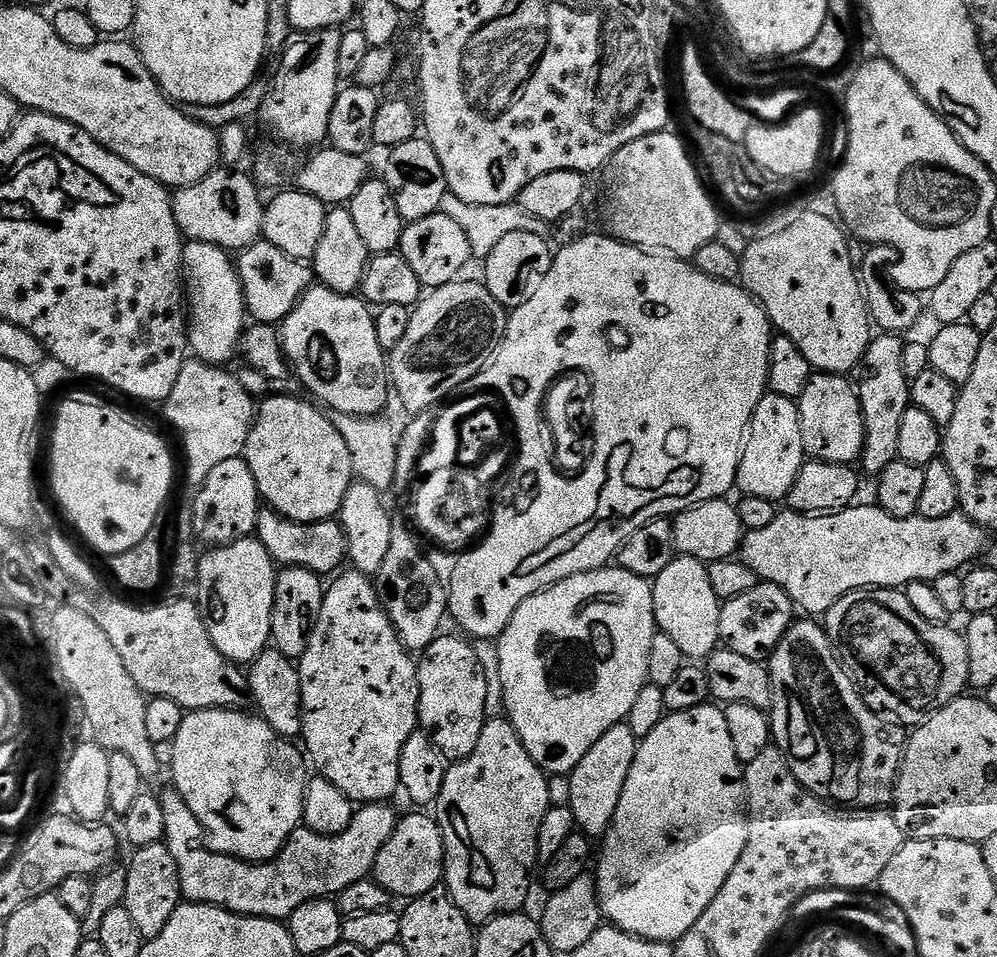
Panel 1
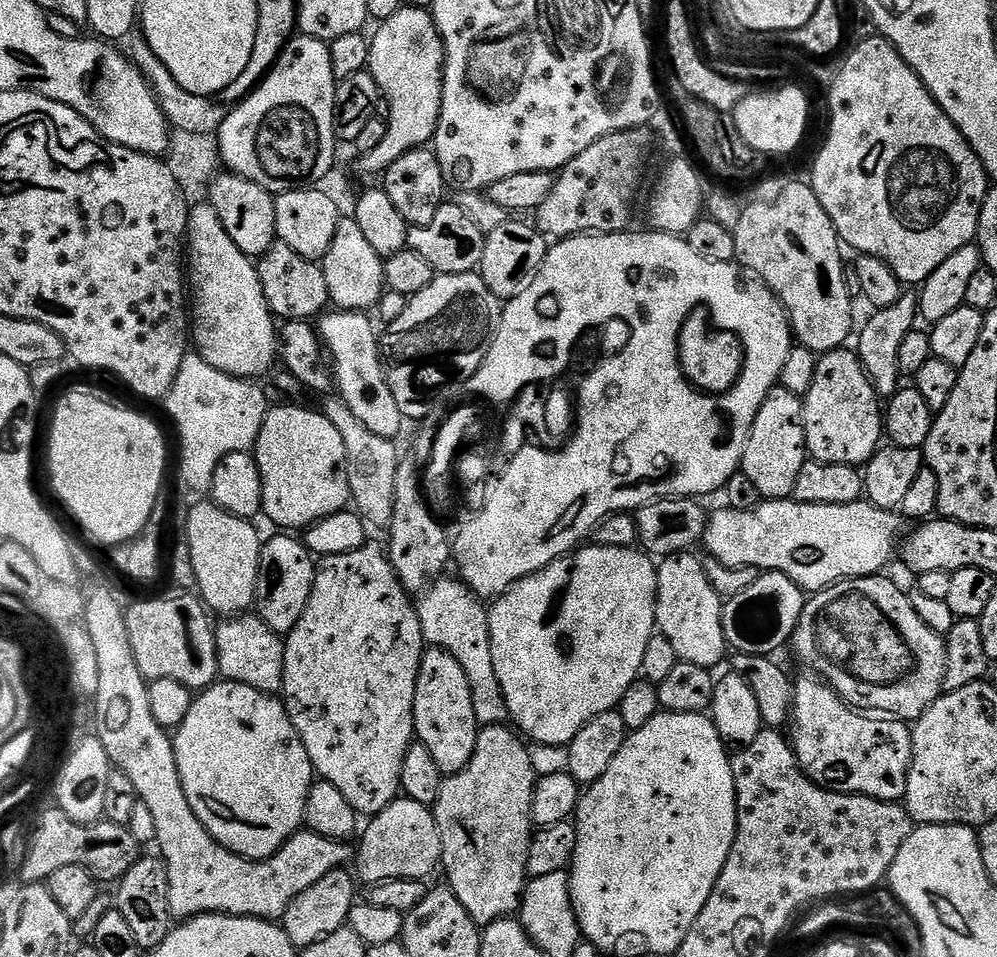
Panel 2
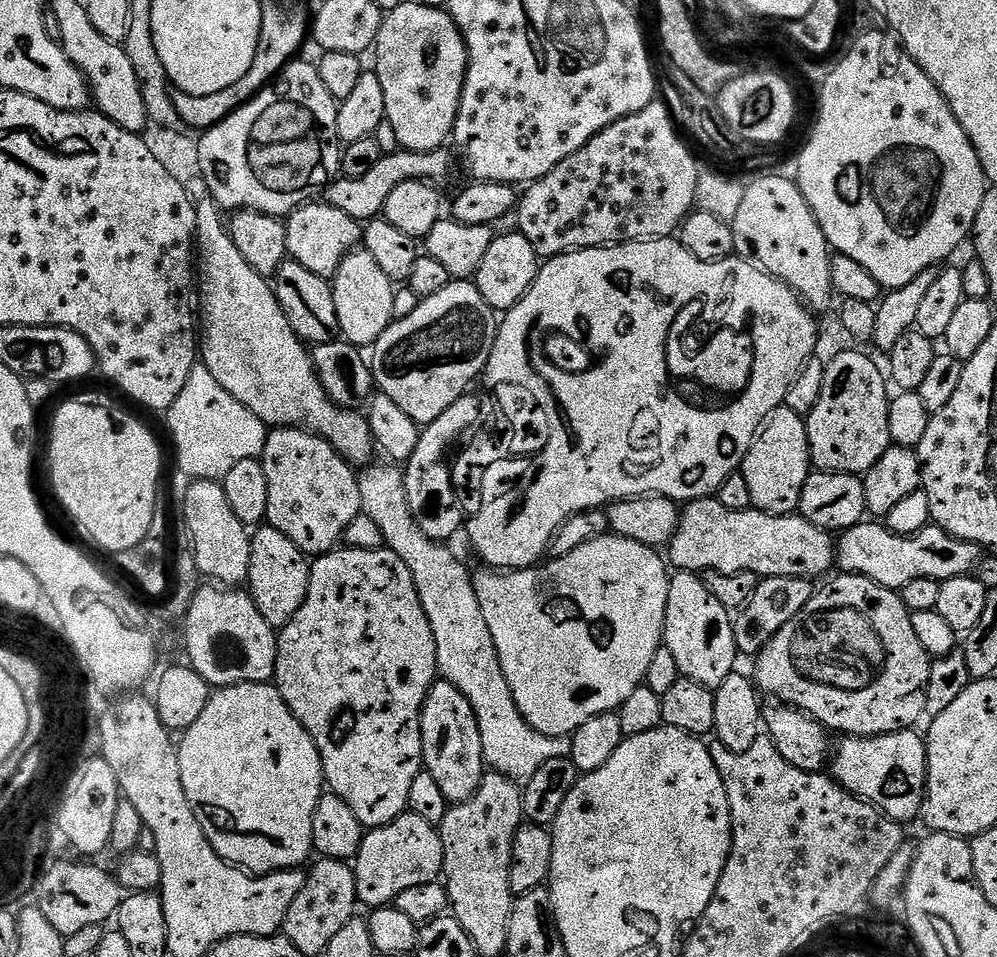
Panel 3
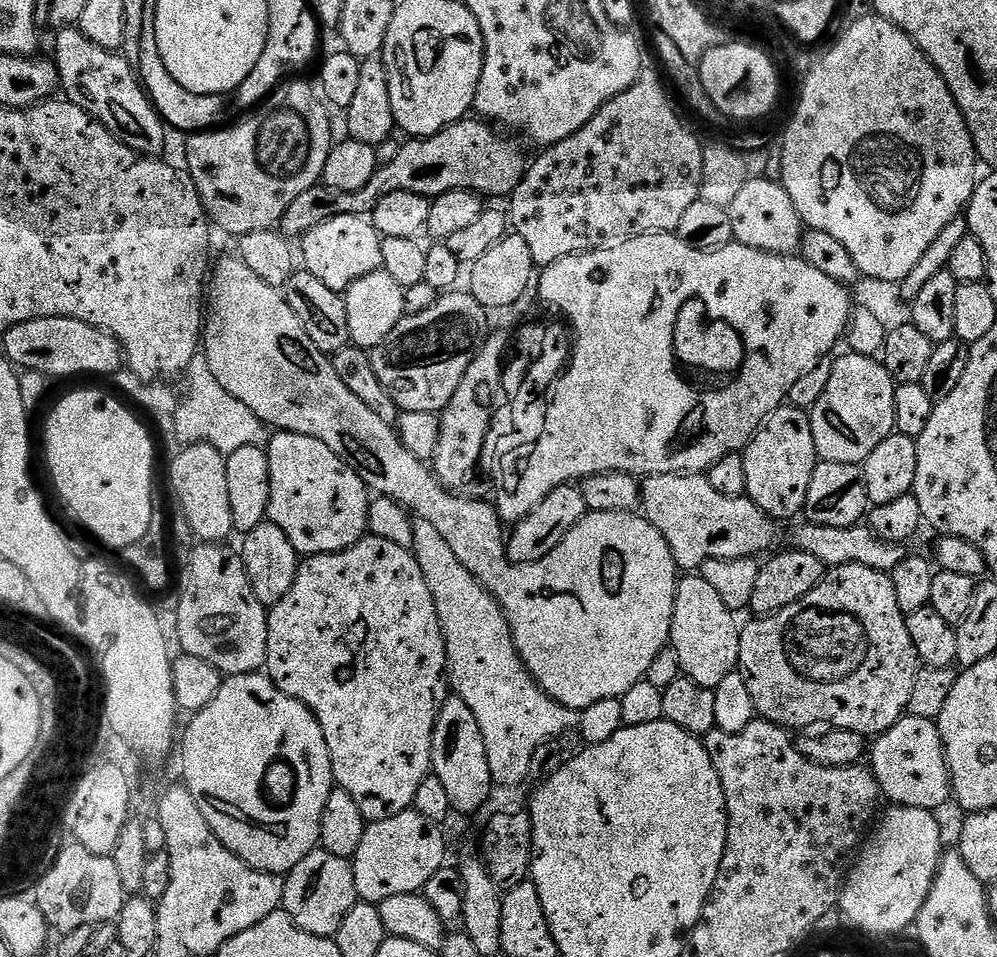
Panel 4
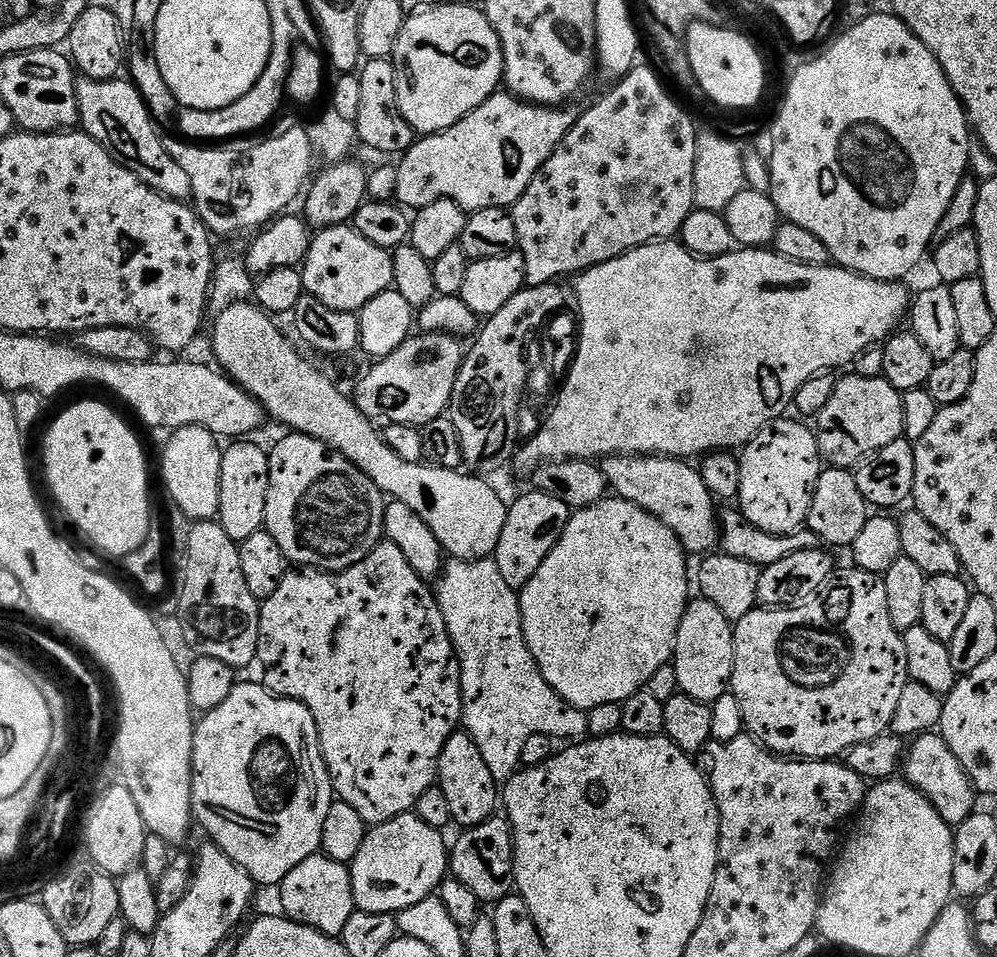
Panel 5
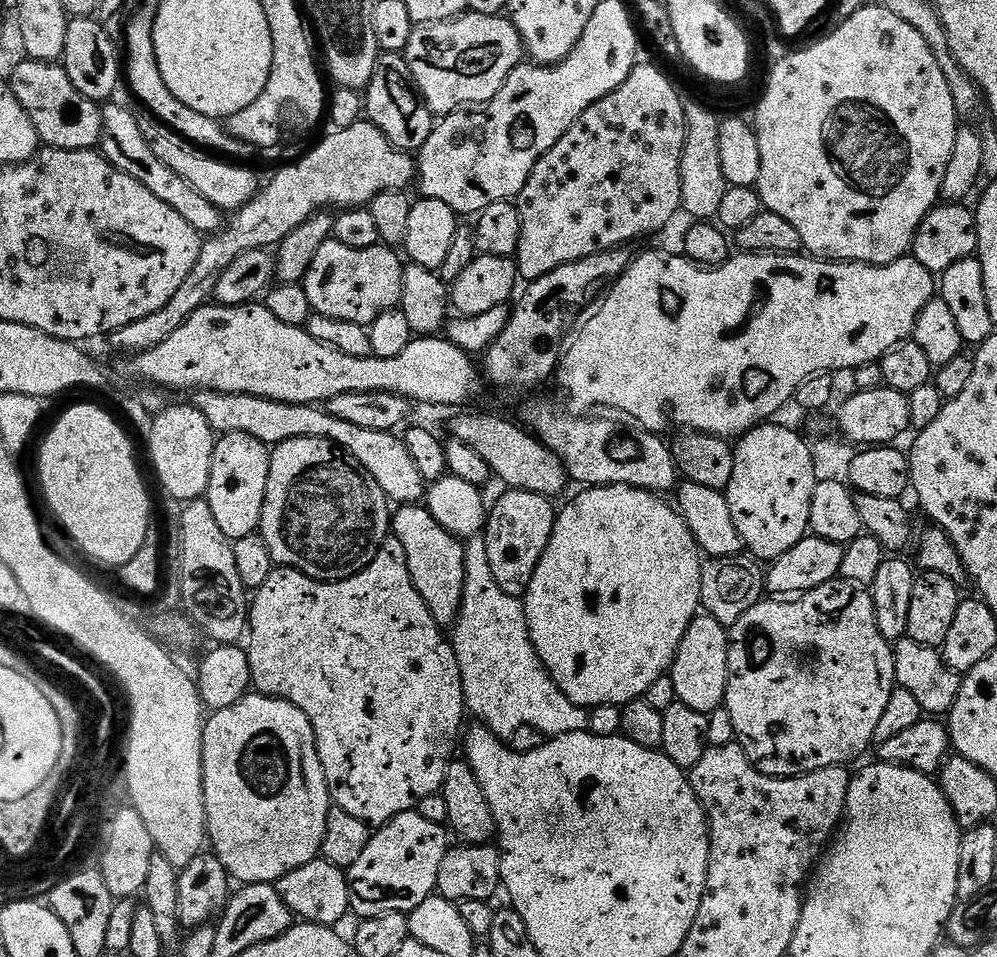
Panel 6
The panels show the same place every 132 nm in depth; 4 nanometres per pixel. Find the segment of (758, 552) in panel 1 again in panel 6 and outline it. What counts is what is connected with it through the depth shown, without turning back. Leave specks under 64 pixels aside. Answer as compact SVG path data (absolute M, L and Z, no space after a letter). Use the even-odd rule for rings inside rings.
M536 404L528 412L531 431L562 462L562 466L573 481L580 486L603 486L605 484L621 484L631 488L641 488L647 492L668 494L677 487L678 469L672 456L671 447L663 444L661 437L655 432L635 430L636 432L620 432L612 420L591 420L588 416L567 416L564 412L555 412L548 404Z

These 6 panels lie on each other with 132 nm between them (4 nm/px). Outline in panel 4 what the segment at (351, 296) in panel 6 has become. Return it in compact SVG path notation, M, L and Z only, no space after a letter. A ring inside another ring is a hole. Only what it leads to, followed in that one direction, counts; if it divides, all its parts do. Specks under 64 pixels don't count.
M336 216L314 230L303 233L304 264L303 267L318 282L324 282L330 290L338 293L347 292L350 286L370 274L381 271L382 237L372 224L371 219L362 216Z

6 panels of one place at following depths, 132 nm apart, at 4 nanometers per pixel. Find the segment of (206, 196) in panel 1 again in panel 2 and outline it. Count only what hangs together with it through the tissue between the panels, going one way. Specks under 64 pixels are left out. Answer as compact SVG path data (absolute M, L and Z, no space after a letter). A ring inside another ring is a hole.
M231 174L217 175L208 189L207 203L212 204L226 226L226 234L234 238L234 246L242 250L249 258L265 256L272 245L277 243L276 238L276 201L273 193L262 190L258 186L243 179L241 176Z

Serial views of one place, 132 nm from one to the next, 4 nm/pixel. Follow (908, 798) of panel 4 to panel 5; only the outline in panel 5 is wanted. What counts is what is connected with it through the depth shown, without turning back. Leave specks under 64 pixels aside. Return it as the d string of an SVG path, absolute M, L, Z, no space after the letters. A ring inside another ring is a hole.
M935 731L925 732L923 736L917 736L911 741L902 761L902 772L908 783L913 784L932 803L938 814L942 814L947 824L955 826L966 822L966 818L977 811L978 793L972 786L971 778L966 774L962 762L954 758L954 750L950 750L943 736Z

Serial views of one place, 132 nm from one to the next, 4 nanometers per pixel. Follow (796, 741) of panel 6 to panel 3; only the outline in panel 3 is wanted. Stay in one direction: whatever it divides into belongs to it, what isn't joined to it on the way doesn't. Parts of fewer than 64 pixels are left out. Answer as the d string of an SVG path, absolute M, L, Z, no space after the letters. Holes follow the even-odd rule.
M836 574L832 578L833 580L821 592L820 589L813 591L810 602L806 602L802 611L790 622L786 622L786 626L782 626L782 630L778 630L778 634L774 634L774 638L770 638L768 644L765 644L760 655L755 657L756 676L754 675L754 683L757 689L761 693L767 694L769 692L770 695L777 696L775 698L777 701L798 708L801 712L816 717L825 725L831 726L833 729L836 727L838 731L844 732L840 734L847 734L848 736L883 736L886 732L899 732L915 725L912 723L920 715L925 715L928 707L926 686L930 682L933 657L929 656L928 651L922 646L922 642L918 642L918 634L914 634L912 613L902 602L899 591L882 586L871 580L869 576Z

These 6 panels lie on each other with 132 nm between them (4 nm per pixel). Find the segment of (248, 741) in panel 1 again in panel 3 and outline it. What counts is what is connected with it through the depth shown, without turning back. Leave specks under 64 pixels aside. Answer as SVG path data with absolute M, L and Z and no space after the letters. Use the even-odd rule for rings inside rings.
M249 682L246 684L232 684L229 688L221 688L213 691L208 700L206 710L198 714L198 722L194 726L183 729L181 740L178 740L180 754L180 781L184 787L184 793L192 807L196 809L196 820L202 826L206 838L216 853L229 864L237 865L253 874L267 874L277 870L287 870L303 865L303 860L308 855L313 855L312 847L312 823L314 822L314 810L318 806L320 797L326 788L324 779L324 767L318 754L318 746L314 738L298 722L298 718L286 706L280 689L272 682Z

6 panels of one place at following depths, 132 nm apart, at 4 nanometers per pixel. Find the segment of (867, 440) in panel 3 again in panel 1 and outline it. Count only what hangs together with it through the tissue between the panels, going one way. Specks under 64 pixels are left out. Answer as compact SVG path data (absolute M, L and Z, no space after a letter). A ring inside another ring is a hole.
M817 371L810 378L806 390L798 397L802 442L804 451L809 457L834 461L836 464L852 464L861 459L864 450L862 406L860 405L860 395L856 393L856 384L848 379L849 377L844 374Z

